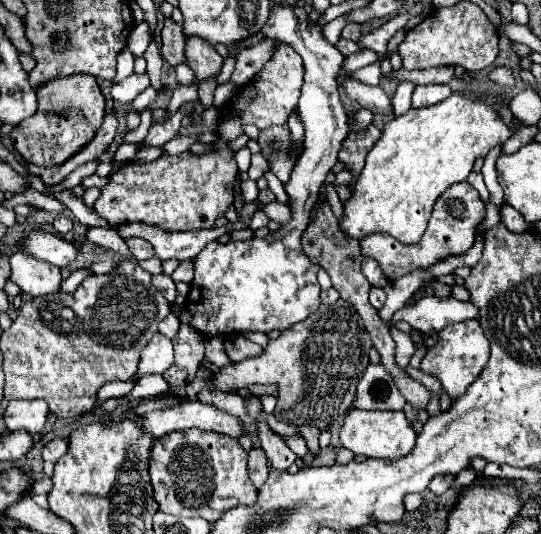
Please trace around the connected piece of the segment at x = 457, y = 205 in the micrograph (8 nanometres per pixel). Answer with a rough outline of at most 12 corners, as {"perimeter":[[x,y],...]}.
{"perimeter":[[470,183],[436,199],[420,243],[360,239],[386,277],[428,269],[474,245],[486,205]]}

